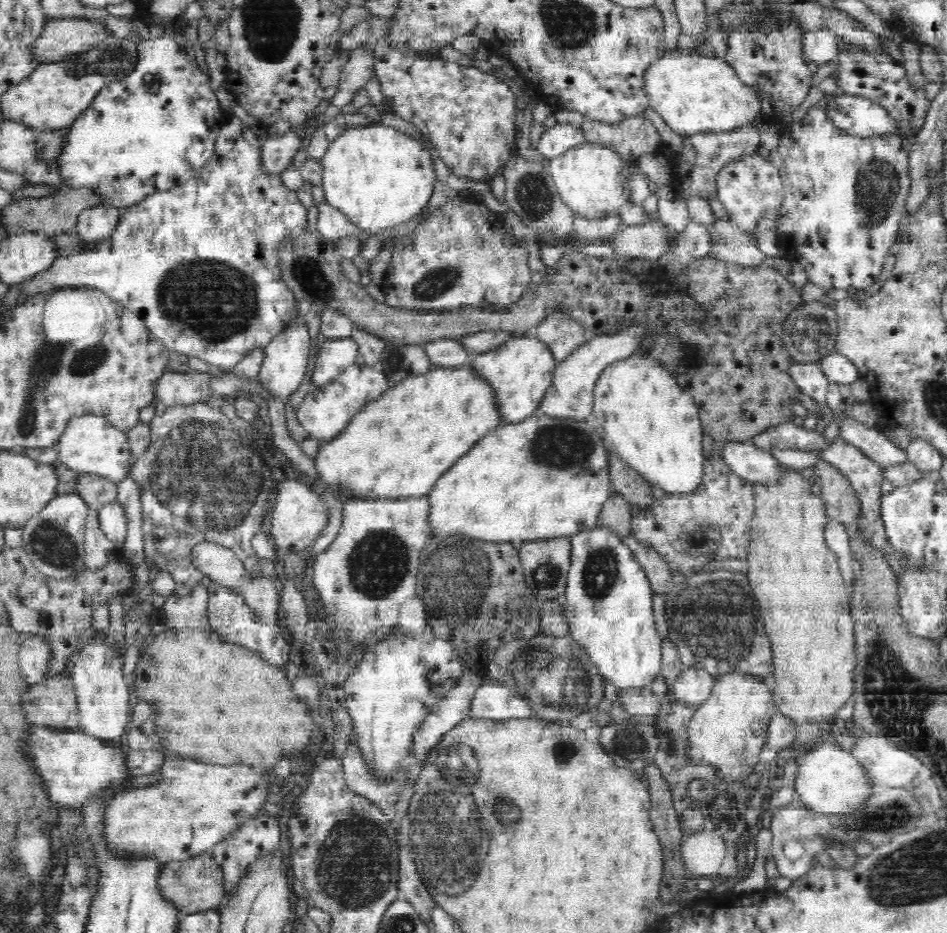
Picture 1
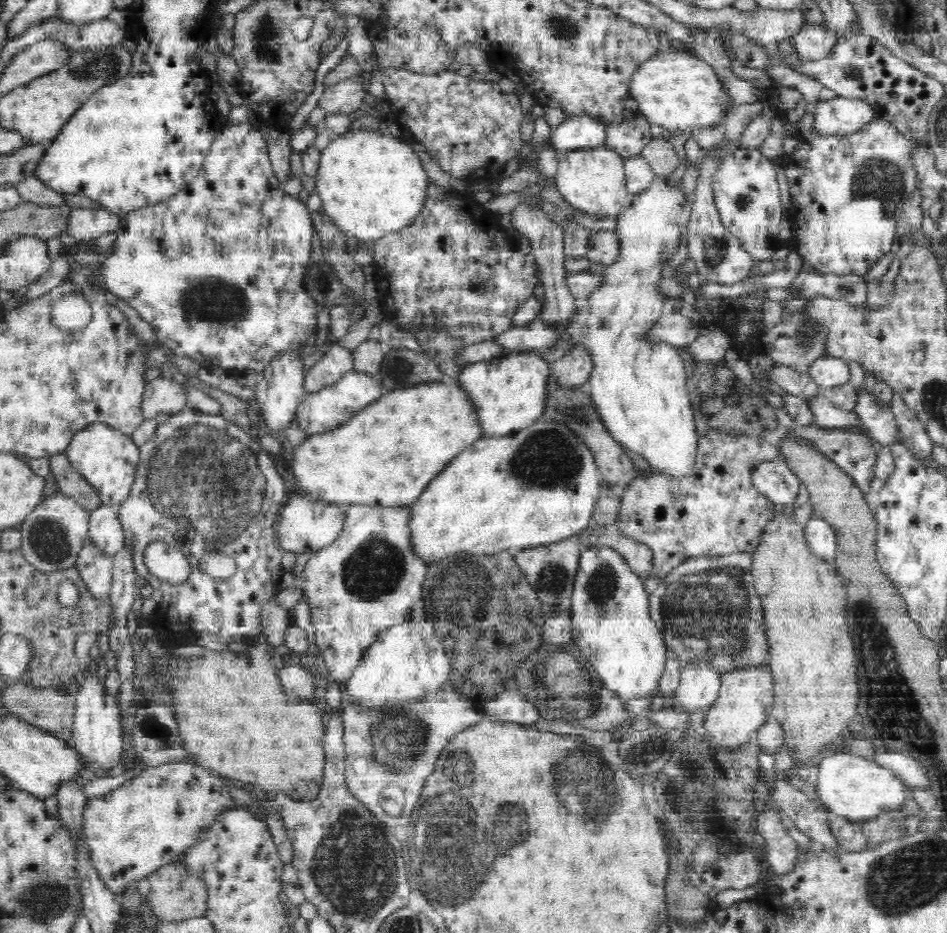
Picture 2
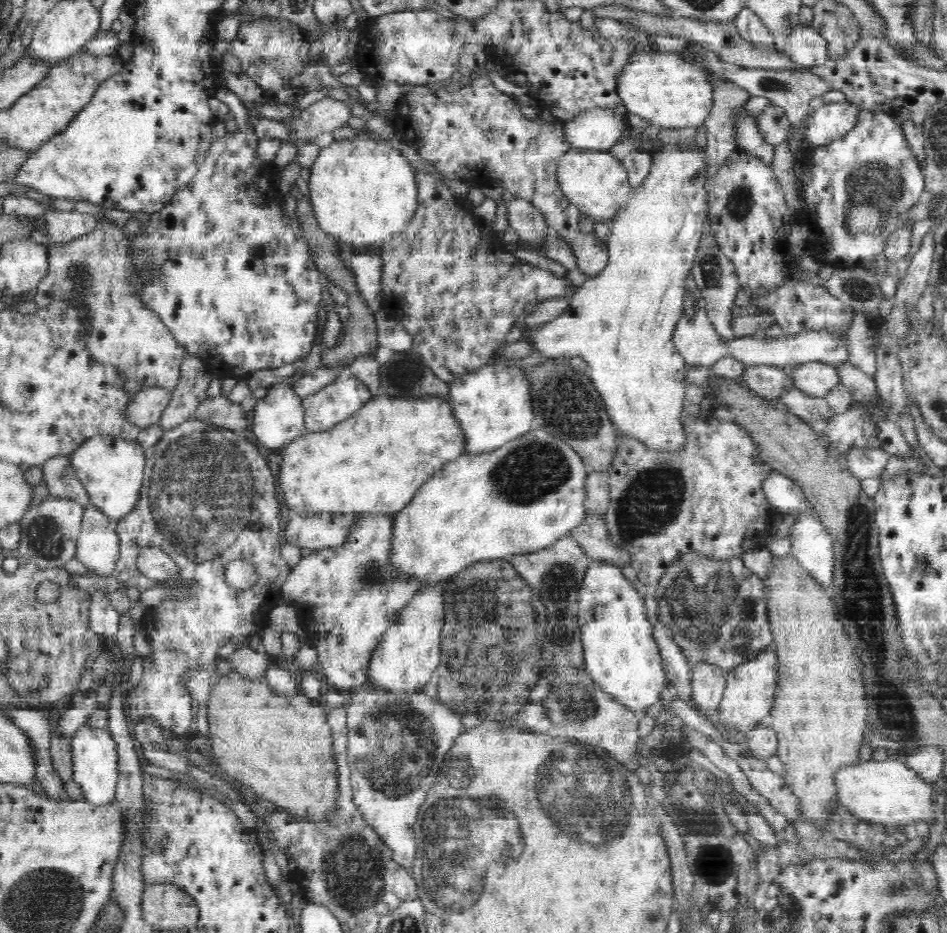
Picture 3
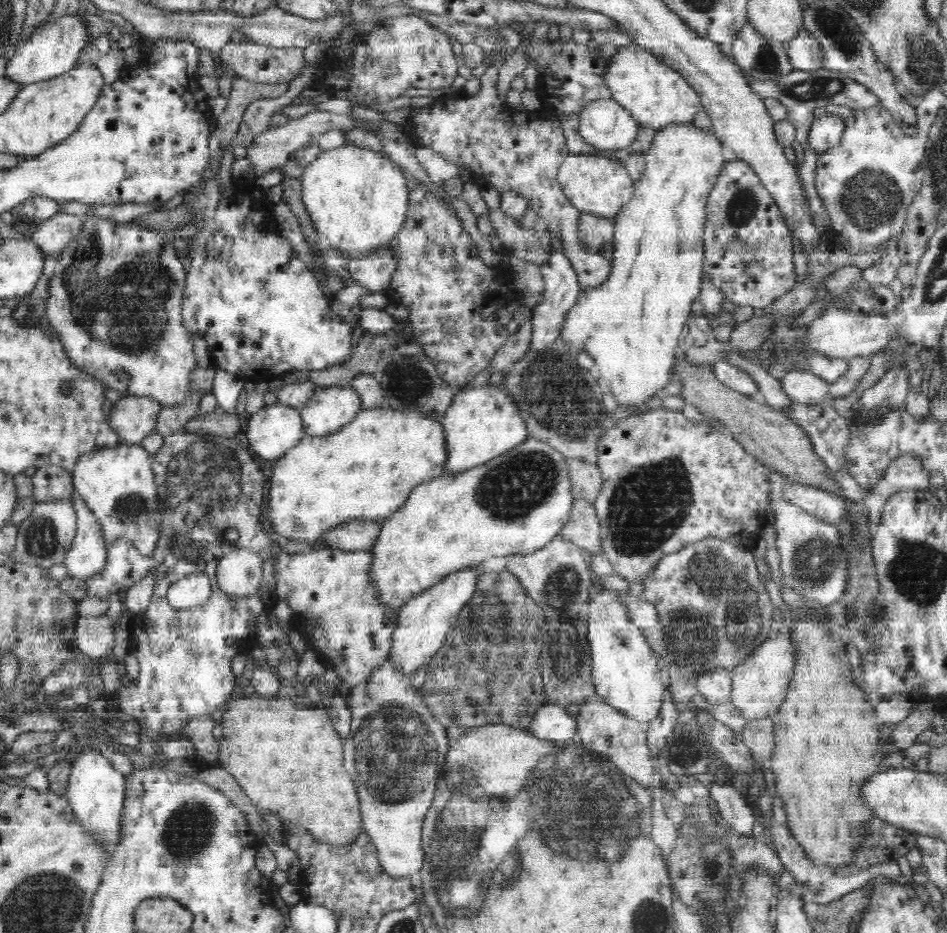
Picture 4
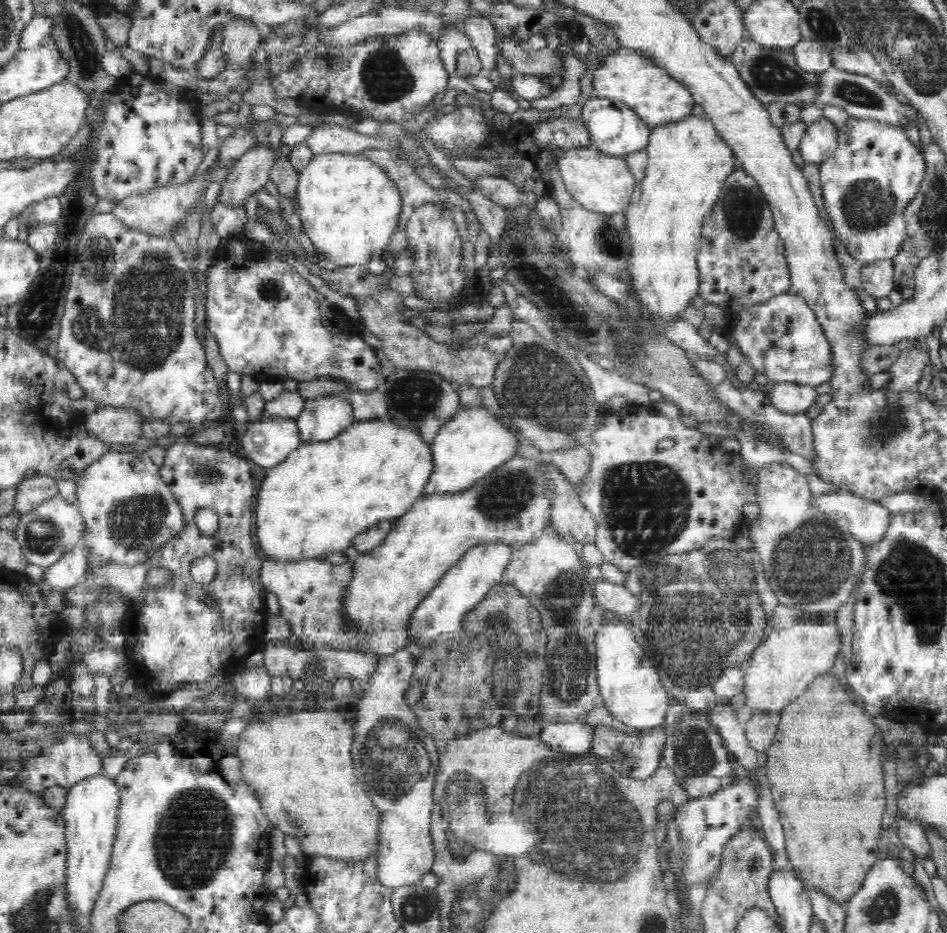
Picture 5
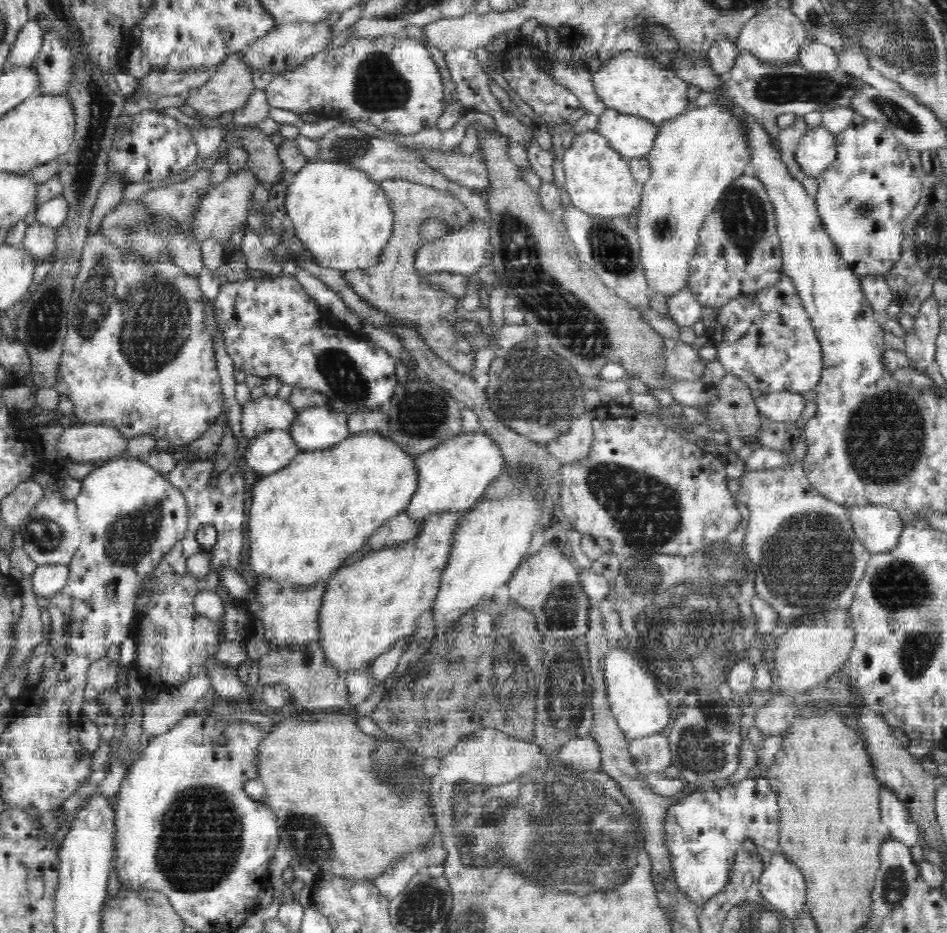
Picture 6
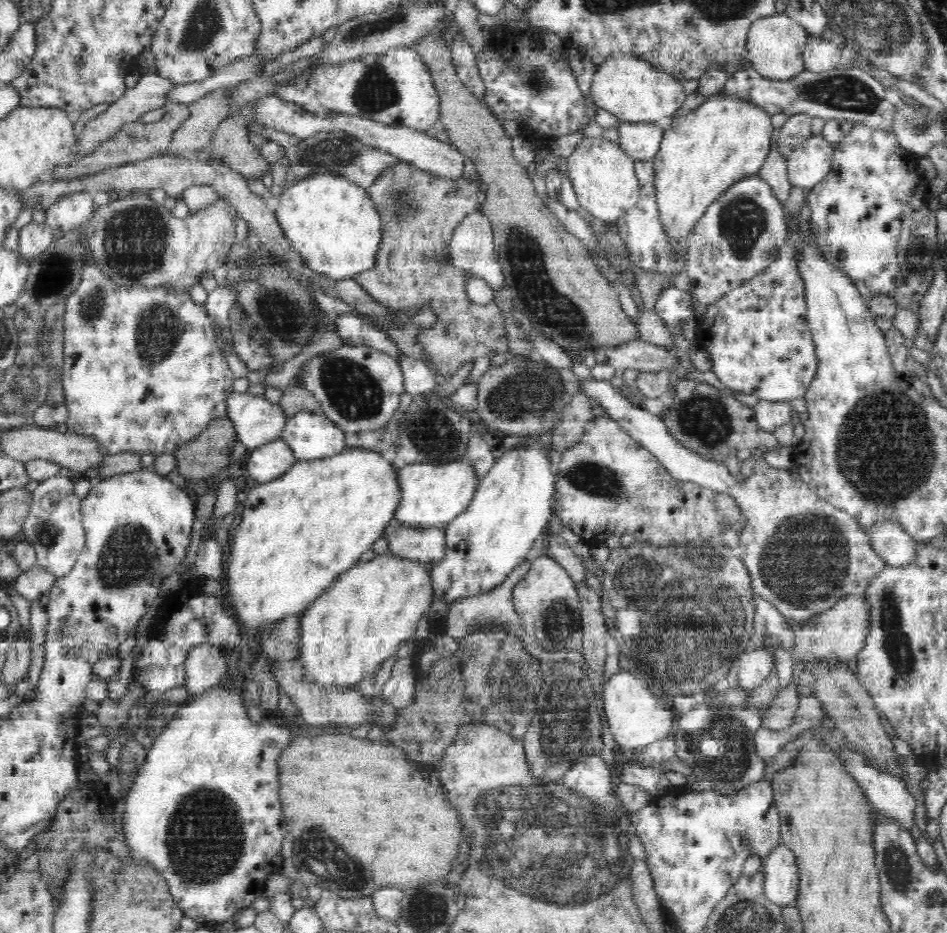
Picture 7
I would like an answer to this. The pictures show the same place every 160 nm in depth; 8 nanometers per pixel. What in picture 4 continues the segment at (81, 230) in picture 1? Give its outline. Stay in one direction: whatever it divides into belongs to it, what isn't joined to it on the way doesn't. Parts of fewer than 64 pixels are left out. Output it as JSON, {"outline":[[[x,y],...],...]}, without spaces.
{"outline":[[[58,212],[38,225],[32,239],[48,260],[57,259],[64,247],[78,236],[84,223],[78,215]]]}

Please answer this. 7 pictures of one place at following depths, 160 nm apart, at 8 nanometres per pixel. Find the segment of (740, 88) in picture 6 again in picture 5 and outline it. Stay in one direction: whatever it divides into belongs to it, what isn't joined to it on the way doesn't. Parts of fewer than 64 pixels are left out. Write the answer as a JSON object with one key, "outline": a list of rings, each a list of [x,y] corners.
{"outline":[[[746,36],[736,45],[730,58],[741,77],[749,84],[750,90],[764,103],[785,101],[798,105],[798,102],[810,102],[814,98],[816,73],[800,70],[794,62],[790,49],[780,46],[764,46]]]}

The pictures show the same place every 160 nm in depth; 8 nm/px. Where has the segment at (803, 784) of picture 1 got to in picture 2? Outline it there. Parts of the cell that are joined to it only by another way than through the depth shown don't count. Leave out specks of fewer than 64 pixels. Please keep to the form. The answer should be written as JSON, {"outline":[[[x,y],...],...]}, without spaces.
{"outline":[[[833,749],[831,752],[825,752],[812,770],[812,776],[815,798],[832,817],[844,816],[849,820],[861,819],[862,822],[867,822],[868,818],[898,810],[909,796],[908,788],[890,771],[878,767],[874,761],[852,755],[846,750]]]}

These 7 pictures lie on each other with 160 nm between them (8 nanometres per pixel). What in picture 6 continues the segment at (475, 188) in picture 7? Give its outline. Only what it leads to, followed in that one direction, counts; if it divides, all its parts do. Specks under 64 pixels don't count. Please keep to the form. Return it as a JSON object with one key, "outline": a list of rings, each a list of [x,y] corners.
{"outline":[[[388,178],[381,181],[394,211],[393,233],[382,250],[377,263],[355,271],[342,271],[342,281],[372,309],[382,313],[386,319],[386,330],[402,341],[406,331],[416,333],[430,353],[455,372],[463,376],[473,377],[476,374],[476,356],[481,348],[476,348],[470,342],[464,342],[465,335],[454,331],[452,320],[460,317],[454,312],[457,298],[444,295],[442,291],[434,291],[420,281],[412,262],[414,250],[420,246],[418,226],[428,216],[439,216],[457,230],[466,225],[472,218],[466,205],[446,193],[404,178]]]}

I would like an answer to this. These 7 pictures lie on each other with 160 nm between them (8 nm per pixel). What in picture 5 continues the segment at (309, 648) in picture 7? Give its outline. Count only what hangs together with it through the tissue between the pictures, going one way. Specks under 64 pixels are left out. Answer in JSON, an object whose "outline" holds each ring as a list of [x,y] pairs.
{"outline":[[[517,453],[465,490],[422,494],[402,516],[393,520],[392,528],[380,546],[354,557],[354,578],[345,598],[347,616],[353,618],[362,631],[378,631],[382,628],[405,631],[414,606],[470,549],[480,545],[504,545],[512,549],[512,546],[523,547],[536,541],[551,522],[553,502],[558,494],[551,468],[547,453],[538,456]]]}

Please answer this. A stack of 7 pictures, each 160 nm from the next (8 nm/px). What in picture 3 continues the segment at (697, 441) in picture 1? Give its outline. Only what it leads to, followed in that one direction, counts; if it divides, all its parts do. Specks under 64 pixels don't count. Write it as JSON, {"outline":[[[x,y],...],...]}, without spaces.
{"outline":[[[669,146],[665,147],[662,154],[653,157],[650,174],[648,174],[646,180],[637,189],[632,190],[630,200],[626,203],[626,206],[622,207],[618,214],[609,221],[611,229],[607,240],[609,261],[604,270],[593,277],[589,277],[587,281],[581,284],[578,292],[569,299],[566,312],[563,312],[550,322],[540,324],[540,326],[526,326],[521,337],[522,342],[525,342],[526,346],[530,346],[532,350],[540,353],[545,360],[558,360],[574,356],[584,359],[590,369],[588,378],[600,397],[602,397],[603,405],[606,406],[607,414],[613,426],[622,432],[622,436],[638,441],[638,443],[642,443],[650,450],[654,450],[654,452],[677,453],[686,449],[684,446],[687,444],[686,424],[683,422],[682,412],[684,412],[686,403],[686,375],[692,366],[686,363],[686,359],[674,347],[672,330],[674,330],[678,318],[684,314],[685,306],[683,302],[687,298],[684,293],[686,288],[685,281],[692,266],[692,260],[694,254],[696,254],[700,236],[702,236],[702,216],[704,216],[704,206],[706,206],[706,200],[708,199],[708,194],[704,192],[704,174],[706,174],[706,169],[704,169],[704,149],[699,150],[695,147],[690,152],[681,152]]]}

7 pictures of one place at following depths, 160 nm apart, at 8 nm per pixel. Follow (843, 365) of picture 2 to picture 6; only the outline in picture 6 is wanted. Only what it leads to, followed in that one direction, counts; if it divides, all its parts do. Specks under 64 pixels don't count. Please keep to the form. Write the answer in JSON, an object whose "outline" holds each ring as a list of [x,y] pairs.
{"outline":[[[782,390],[774,393],[764,393],[755,398],[759,412],[778,422],[790,421],[794,423],[802,418],[806,398],[802,393]]]}

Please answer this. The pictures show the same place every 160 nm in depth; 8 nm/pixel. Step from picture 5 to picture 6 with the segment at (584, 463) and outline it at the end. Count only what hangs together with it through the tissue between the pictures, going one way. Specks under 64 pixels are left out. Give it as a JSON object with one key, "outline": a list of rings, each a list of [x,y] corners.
{"outline":[[[593,414],[582,415],[569,428],[568,434],[563,434],[546,445],[563,466],[582,462],[589,454],[593,445],[592,422]]]}

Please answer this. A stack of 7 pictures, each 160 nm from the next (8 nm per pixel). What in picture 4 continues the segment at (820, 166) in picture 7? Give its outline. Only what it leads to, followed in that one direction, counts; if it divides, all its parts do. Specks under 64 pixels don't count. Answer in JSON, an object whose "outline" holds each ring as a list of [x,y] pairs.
{"outline":[[[825,113],[815,118],[809,134],[810,145],[818,154],[840,143],[846,128],[846,117],[834,113]]]}

